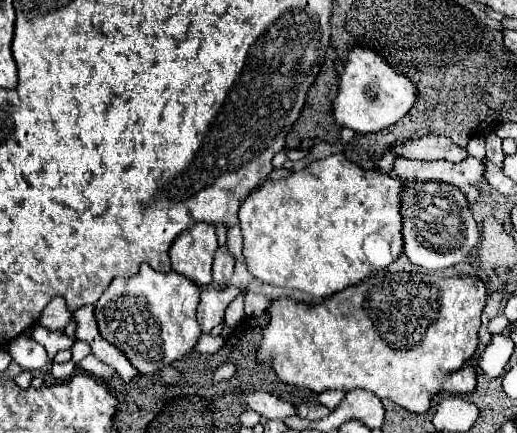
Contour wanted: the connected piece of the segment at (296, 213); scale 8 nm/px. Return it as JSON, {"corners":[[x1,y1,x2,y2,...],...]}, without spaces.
{"corners":[[343,154,311,162,303,172,285,180,267,180,239,208,243,232,243,256,249,272,267,284,301,290,313,300,325,300,367,278,371,272,391,264,401,254,401,180,379,170,363,170]]}

